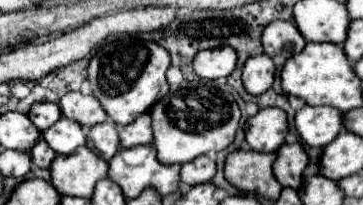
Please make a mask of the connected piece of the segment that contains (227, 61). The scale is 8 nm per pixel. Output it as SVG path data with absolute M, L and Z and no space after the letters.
M230 47L202 51L202 53L196 53L192 67L200 79L228 77L236 67L236 53Z

